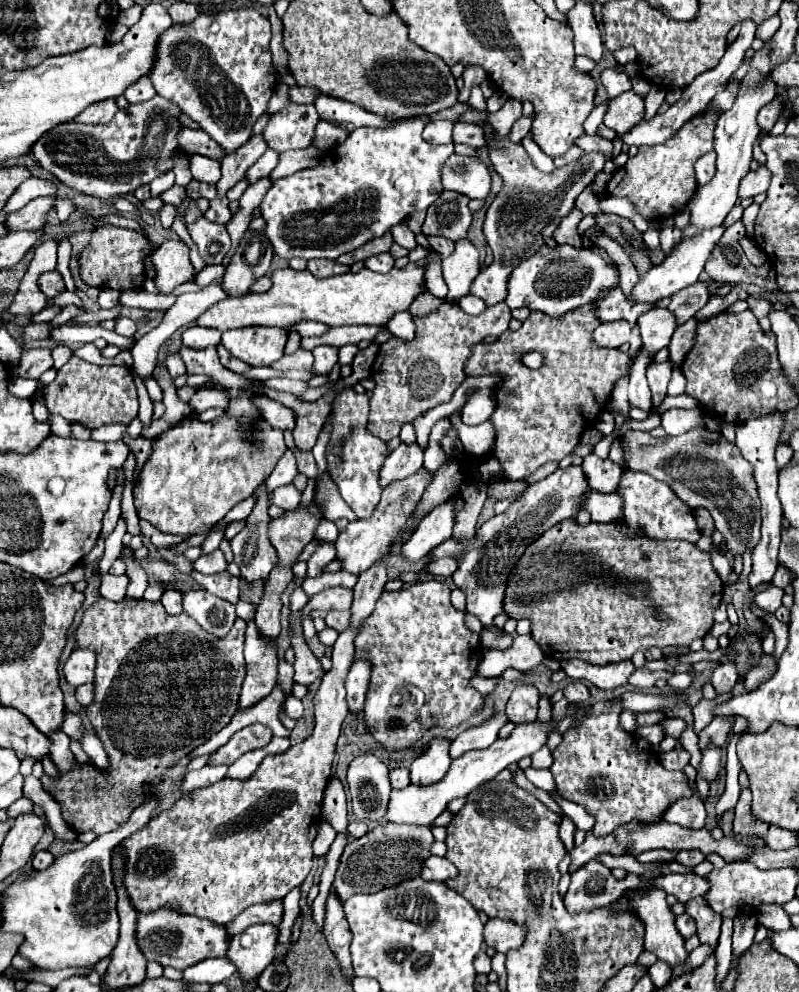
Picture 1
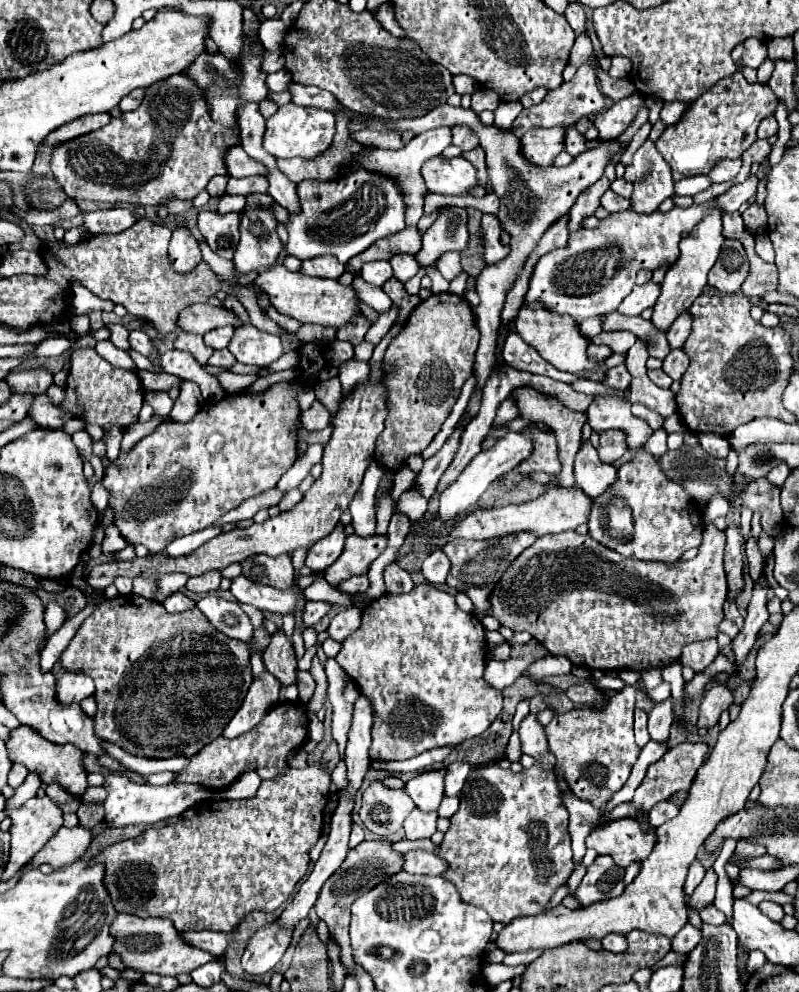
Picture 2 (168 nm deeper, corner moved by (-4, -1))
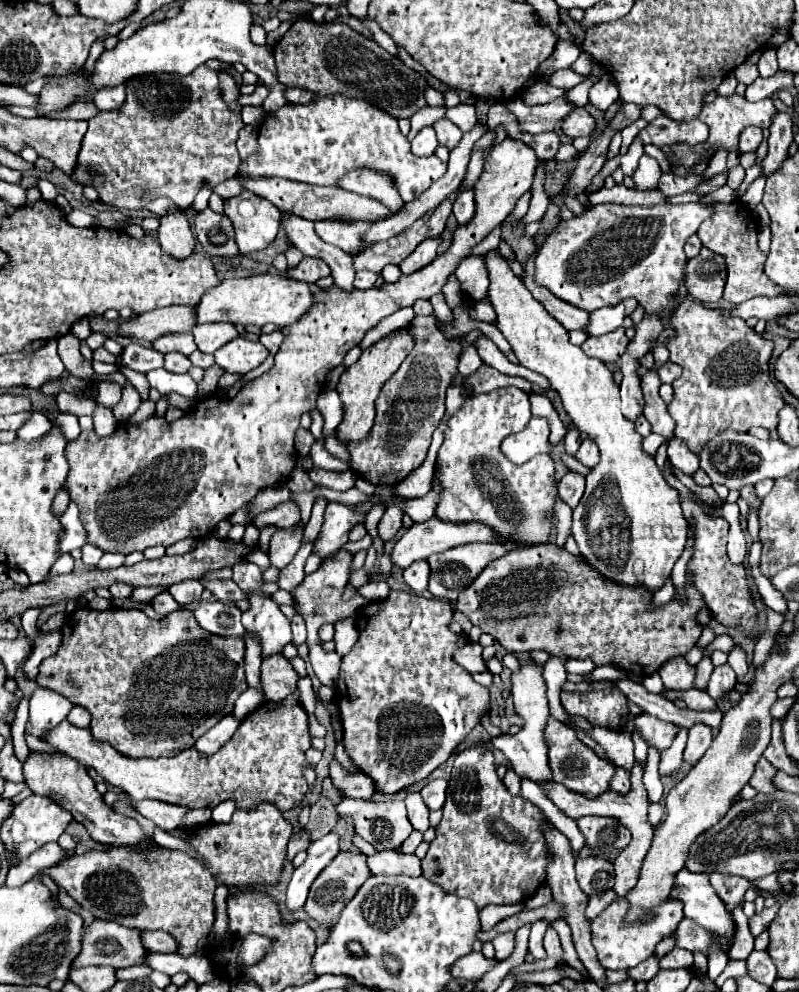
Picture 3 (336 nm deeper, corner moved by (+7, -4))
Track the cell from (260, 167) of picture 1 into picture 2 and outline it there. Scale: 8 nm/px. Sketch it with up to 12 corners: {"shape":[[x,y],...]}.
{"shape":[[265,176],[229,178],[227,194],[265,194]]}

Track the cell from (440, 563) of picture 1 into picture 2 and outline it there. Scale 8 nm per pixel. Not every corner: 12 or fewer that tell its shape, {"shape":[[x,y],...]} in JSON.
{"shape":[[435,550],[421,572],[431,584],[443,584],[449,576],[449,558]]}

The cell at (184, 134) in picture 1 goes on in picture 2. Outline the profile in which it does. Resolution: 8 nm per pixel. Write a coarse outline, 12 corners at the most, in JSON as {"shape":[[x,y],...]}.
{"shape":[[241,146],[225,152],[229,176],[243,178],[267,174]]}

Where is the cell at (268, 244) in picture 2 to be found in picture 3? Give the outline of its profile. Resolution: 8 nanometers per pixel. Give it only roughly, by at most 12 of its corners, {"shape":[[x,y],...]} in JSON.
{"shape":[[244,189],[224,201],[240,253],[266,249],[282,211]]}

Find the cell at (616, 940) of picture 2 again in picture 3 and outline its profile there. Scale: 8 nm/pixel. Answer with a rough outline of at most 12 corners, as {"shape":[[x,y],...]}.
{"shape":[[618,897],[592,923],[604,969],[632,969],[672,935],[684,917],[666,901],[628,923]]}

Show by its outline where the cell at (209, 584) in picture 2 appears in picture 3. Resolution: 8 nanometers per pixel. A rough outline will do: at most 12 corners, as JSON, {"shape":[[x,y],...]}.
{"shape":[[200,581],[172,585],[172,595],[180,605],[200,601]]}

